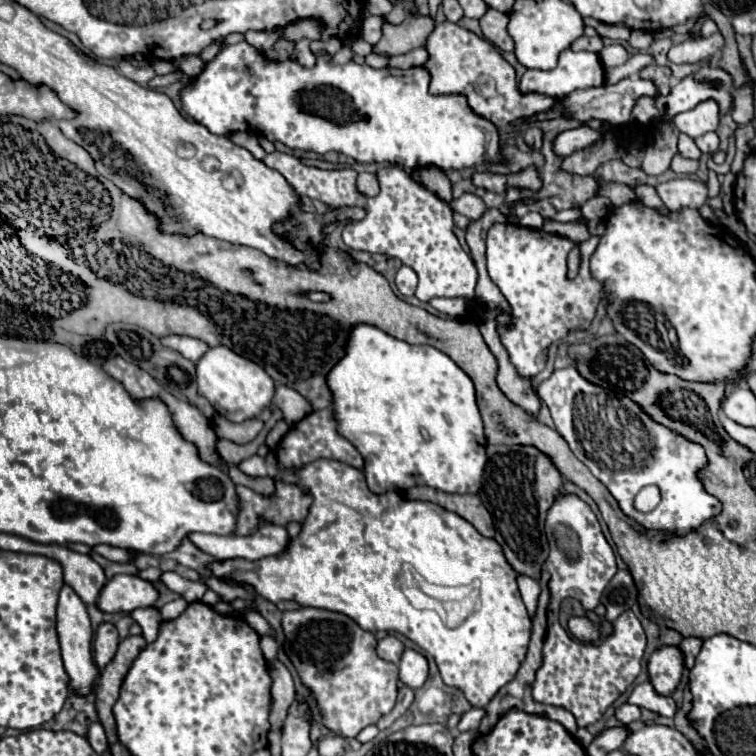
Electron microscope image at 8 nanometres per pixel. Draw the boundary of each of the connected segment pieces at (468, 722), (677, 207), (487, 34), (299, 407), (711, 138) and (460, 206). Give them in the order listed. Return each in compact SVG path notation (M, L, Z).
M470 709L468 713L462 715L462 719L460 719L460 723L458 723L456 729L458 729L460 733L466 733L466 731L472 731L472 729L478 729L482 717L484 717L484 709Z
M676 179L668 183L660 183L656 185L656 193L664 201L664 205L670 207L670 211L674 213L676 211L680 213L686 207L700 209L708 199L706 183L698 183L690 179Z
M488 9L480 17L480 29L484 33L484 39L502 51L514 51L514 41L508 35L506 25L508 25L508 15L496 9Z
M278 385L276 387L276 395L272 399L272 407L282 411L284 421L288 425L296 425L302 417L306 417L312 411L310 403L300 393L296 393L294 389L290 389L286 385Z
M712 131L712 133L704 133L696 139L696 145L702 153L716 153L718 151L718 135Z
M464 193L462 197L452 199L450 207L452 207L452 211L462 213L468 219L478 219L486 211L484 201L478 195L474 195L474 193Z

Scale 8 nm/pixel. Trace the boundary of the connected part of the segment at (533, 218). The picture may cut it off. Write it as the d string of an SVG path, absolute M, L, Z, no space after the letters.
M528 213L528 215L524 215L524 217L520 219L520 225L522 225L522 227L530 227L530 229L542 229L544 219L542 219L540 213Z

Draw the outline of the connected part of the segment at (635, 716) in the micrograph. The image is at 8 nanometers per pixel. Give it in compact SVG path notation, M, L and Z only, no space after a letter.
M624 703L616 709L616 719L624 725L630 725L630 723L636 723L640 719L640 707L636 705L630 705L630 703Z

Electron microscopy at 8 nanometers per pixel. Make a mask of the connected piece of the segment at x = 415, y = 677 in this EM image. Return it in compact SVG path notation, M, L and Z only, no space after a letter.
M406 649L400 659L400 681L412 689L424 685L428 677L428 661L422 653L414 649Z

